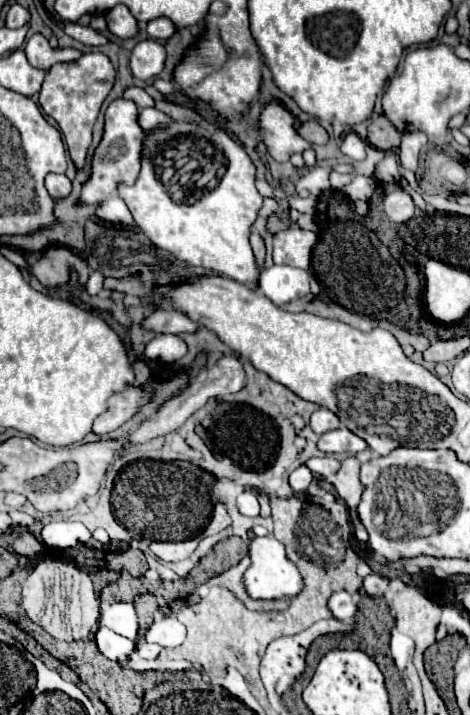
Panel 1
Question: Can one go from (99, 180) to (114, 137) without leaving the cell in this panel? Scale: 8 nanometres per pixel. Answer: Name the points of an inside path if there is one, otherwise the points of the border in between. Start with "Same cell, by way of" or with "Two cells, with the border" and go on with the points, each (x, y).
Same cell, by way of (96, 180)

